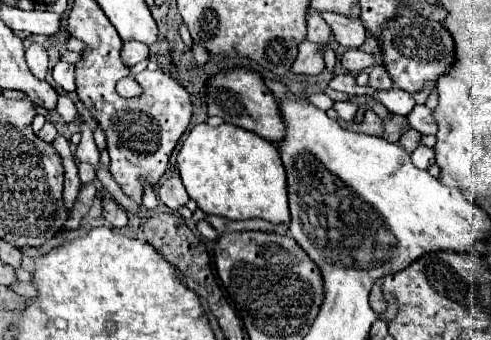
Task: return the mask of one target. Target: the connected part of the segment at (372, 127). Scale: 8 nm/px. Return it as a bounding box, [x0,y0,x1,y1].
[338,110,383,135]

